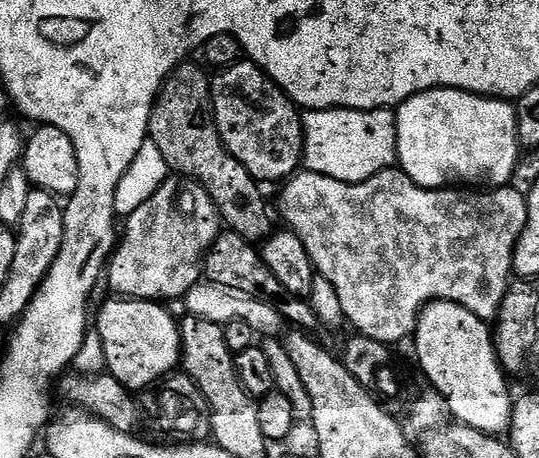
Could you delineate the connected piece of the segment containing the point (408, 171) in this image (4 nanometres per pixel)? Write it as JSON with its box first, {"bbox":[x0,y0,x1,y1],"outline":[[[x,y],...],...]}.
{"bbox":[395,89,522,187],"outline":[[[431,89],[403,101],[395,115],[398,168],[418,187],[504,187],[516,173],[522,150],[516,134],[516,111],[507,100],[479,97],[461,89]]]}

